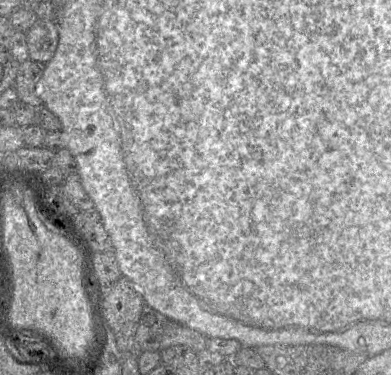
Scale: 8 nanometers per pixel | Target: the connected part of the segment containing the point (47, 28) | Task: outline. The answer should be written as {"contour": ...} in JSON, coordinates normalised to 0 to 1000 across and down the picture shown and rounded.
{"contour":[[[95,51],[64,88],[74,157],[118,171],[148,123],[148,83],[136,53]]]}

